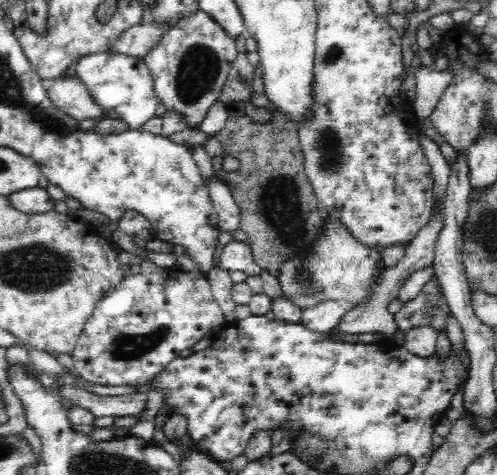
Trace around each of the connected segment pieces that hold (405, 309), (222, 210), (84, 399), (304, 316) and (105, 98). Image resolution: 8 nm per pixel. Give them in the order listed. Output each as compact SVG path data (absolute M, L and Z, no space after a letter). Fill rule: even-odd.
M432 275L430 280L424 284L418 296L415 296L412 300L407 300L401 309L393 314L398 329L407 332L412 328L430 326L432 312L434 312L434 308L440 306L438 283L437 276Z
M214 175L211 176L207 183L208 196L213 206L213 212L216 214L219 230L232 232L240 228L241 216L240 209L234 200L233 194L230 189Z
M68 384L59 387L60 395L74 407L82 407L90 411L94 418L102 416L132 416L140 414L147 405L144 393L126 394L126 396L98 396L78 386Z
M326 300L302 311L300 323L312 331L328 331L335 328L340 317L352 308L347 302Z
M110 51L88 54L77 60L76 75L90 91L94 102L102 107L104 118L118 118L126 122L130 130L138 130L155 115L159 98L156 96L151 72L143 58Z

